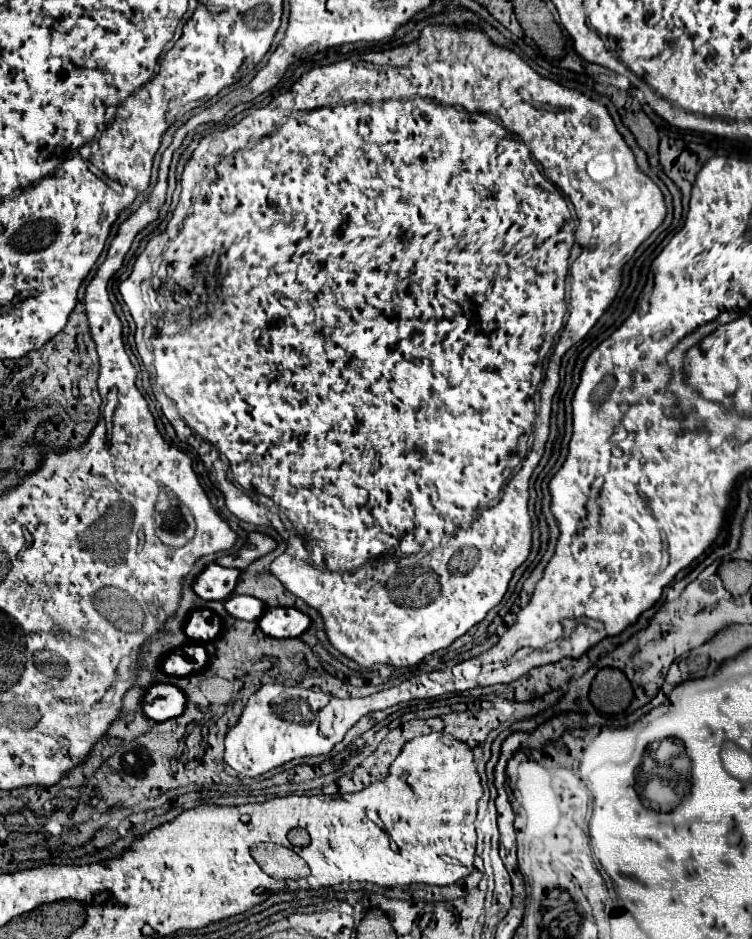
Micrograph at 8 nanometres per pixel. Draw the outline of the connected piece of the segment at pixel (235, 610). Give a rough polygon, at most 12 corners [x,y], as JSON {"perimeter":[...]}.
{"perimeter":[[232,595],[224,609],[234,619],[256,621],[266,605],[248,595]]}

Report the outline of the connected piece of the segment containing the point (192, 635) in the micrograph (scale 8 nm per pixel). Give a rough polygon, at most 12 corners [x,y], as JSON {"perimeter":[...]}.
{"perimeter":[[196,609],[184,633],[206,643],[220,633],[220,617],[210,609]]}

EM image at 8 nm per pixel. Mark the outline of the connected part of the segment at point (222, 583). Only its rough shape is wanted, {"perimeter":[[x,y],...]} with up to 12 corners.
{"perimeter":[[208,565],[192,591],[204,601],[226,599],[240,571]]}

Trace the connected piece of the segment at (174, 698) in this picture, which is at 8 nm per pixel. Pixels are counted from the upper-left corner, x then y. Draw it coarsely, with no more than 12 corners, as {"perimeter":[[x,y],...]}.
{"perimeter":[[152,683],[140,699],[146,719],[164,721],[184,711],[184,693]]}

